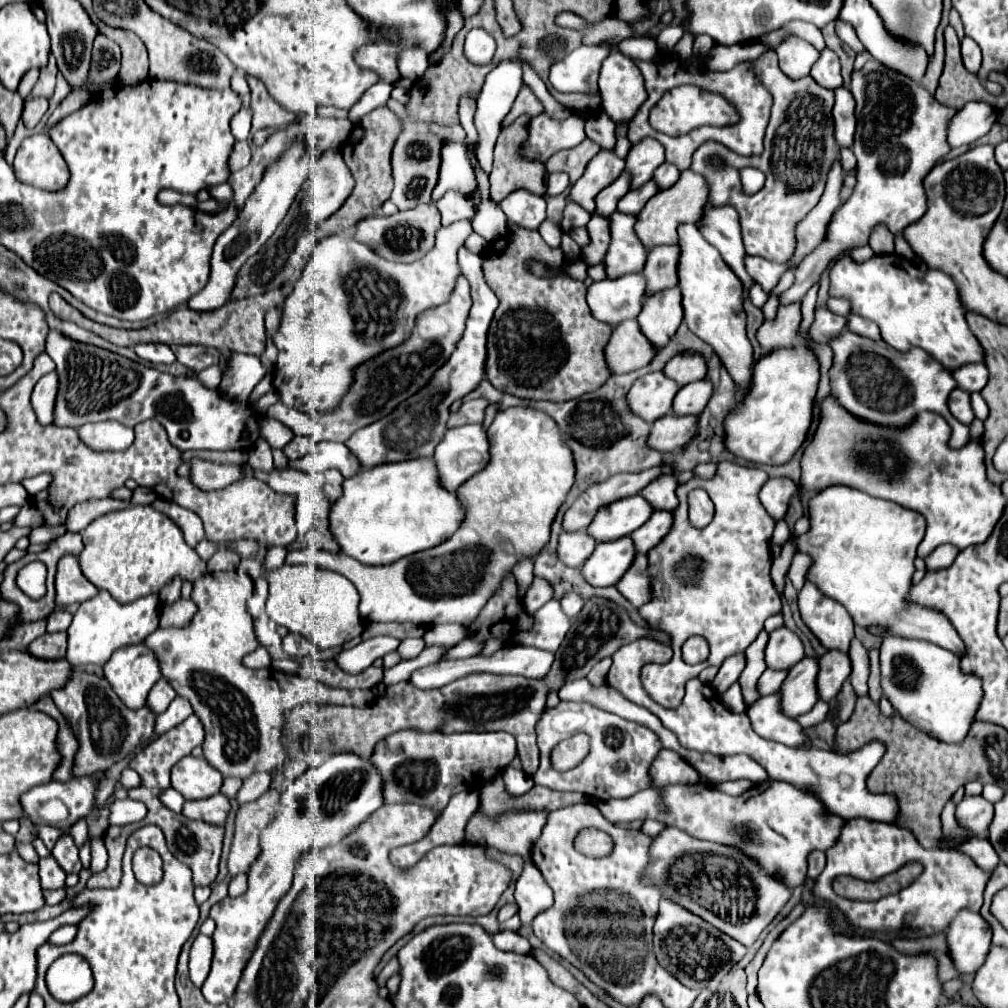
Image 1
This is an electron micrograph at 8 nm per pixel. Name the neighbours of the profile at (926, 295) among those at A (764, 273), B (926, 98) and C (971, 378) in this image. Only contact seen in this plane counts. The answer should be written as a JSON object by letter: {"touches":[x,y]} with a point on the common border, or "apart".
{"A":"apart","B":{"touches":[838,257]},"C":{"touches":[968,363]}}

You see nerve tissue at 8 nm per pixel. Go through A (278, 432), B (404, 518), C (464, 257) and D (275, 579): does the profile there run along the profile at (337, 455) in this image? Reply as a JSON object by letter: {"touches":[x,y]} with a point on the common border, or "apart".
{"A":"apart","B":{"touches":[353,474]},"C":{"touches":[353,455]},"D":"apart"}

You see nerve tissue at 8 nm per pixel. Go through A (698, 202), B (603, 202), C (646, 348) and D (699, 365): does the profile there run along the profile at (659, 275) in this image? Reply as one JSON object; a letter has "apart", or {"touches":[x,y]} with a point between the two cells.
{"A":{"touches":[663,244]},"B":"apart","C":"apart","D":"apart"}

